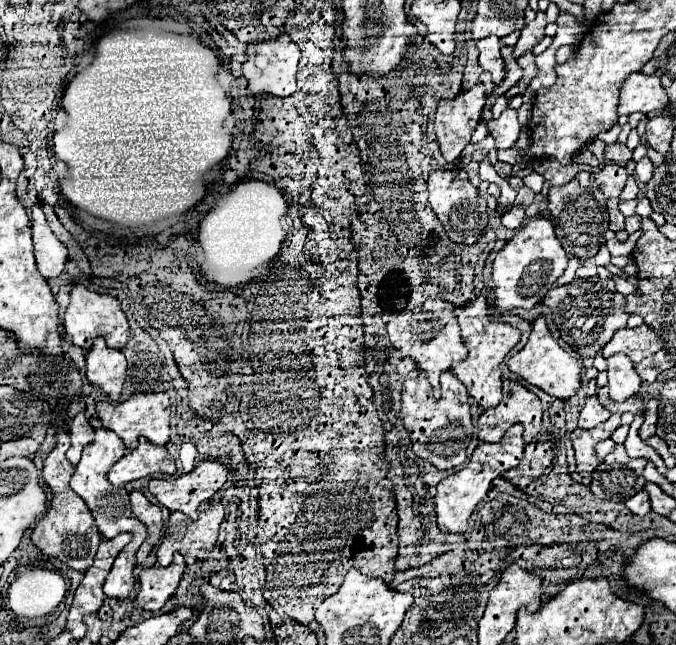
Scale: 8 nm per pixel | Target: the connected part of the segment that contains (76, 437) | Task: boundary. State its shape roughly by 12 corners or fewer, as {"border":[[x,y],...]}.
{"border":[[79,413],[69,423],[67,459],[77,465],[85,445],[93,443],[93,427]]}

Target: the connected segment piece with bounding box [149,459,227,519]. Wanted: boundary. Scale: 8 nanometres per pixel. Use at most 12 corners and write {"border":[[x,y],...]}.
{"border":[[205,459],[177,479],[151,479],[149,493],[169,511],[197,519],[223,489],[225,465]]}

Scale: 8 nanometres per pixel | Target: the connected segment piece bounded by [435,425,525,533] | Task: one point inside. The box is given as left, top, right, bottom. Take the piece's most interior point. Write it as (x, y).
(457, 496)

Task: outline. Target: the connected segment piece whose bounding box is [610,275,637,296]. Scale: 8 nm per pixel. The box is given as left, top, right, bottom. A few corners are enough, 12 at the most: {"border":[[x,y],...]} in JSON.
{"border":[[611,275],[619,293],[627,296],[636,292],[636,286],[627,279]]}

